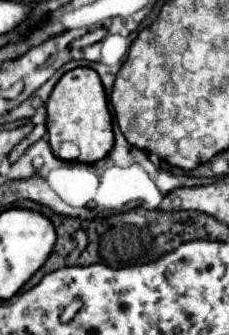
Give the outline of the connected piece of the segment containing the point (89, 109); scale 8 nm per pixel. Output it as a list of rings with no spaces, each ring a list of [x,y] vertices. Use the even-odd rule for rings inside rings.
[[[74,68],[66,72],[60,82],[54,86],[50,98],[46,102],[47,118],[46,128],[48,142],[52,152],[58,154],[62,142],[74,142],[80,148],[78,162],[94,164],[108,156],[114,146],[112,134],[112,118],[108,112],[108,102],[104,94],[104,86],[98,74],[90,68]]]

